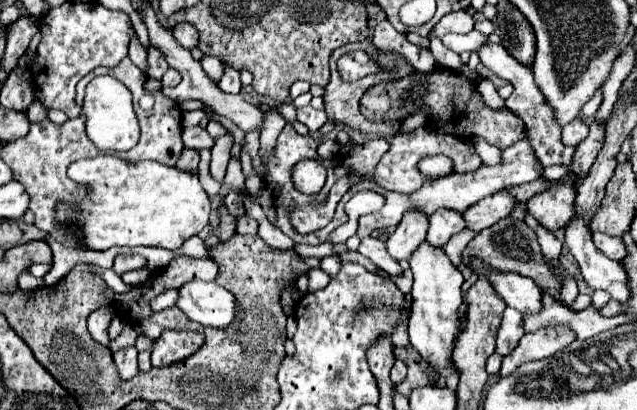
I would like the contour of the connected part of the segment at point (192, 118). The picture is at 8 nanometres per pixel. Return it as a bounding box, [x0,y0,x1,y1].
[182,110,206,127]

